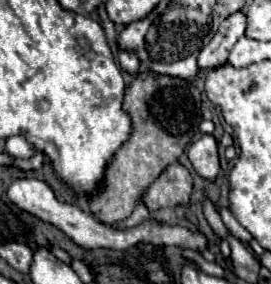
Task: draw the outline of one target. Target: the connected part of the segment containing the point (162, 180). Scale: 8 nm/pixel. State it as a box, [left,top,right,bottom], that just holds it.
[140,163,192,213]

